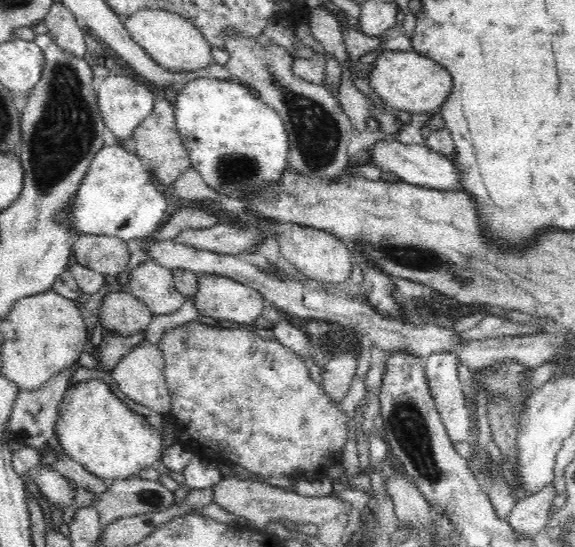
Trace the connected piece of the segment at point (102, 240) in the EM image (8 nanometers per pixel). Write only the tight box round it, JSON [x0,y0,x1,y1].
[72,235,130,275]

